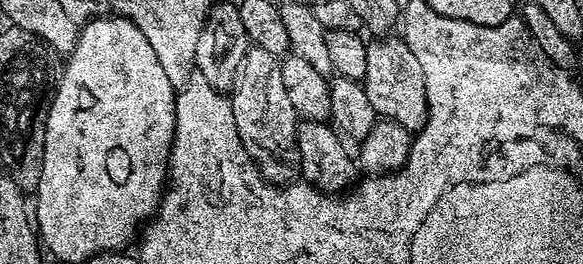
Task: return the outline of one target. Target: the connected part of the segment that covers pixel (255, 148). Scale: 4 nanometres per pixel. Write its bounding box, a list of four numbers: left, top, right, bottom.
[229,47,302,187]

